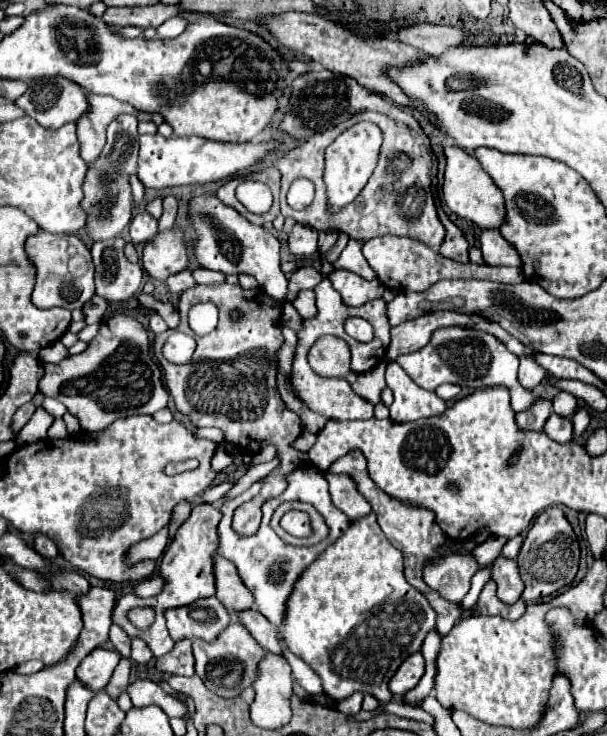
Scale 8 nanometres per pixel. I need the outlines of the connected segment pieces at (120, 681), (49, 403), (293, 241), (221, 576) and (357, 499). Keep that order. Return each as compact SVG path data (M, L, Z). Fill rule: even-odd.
M122 659L120 661L120 667L116 667L108 687L106 687L106 693L116 701L122 693L126 693L128 689L128 679L130 679L130 667L132 667L132 661L130 659Z
M44 397L44 399L42 399L42 407L44 407L50 415L54 415L56 419L60 419L60 417L66 413L66 407L64 407L58 399L52 399L52 397Z
M300 223L294 225L290 233L290 251L298 257L312 257L316 253L316 243L318 243L318 231L312 227L304 227Z
M224 557L214 559L216 569L216 597L230 613L254 609L252 591L242 583L238 569Z
M328 471L324 477L330 485L332 503L342 513L346 513L350 519L364 517L364 515L368 515L368 511L372 511L370 503L362 497L362 493L358 491L358 487L356 487L354 479L350 479L350 475L336 475L336 473Z

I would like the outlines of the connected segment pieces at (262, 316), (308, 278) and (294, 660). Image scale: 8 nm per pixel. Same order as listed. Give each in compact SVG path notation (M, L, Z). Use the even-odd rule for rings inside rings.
M222 283L222 285L216 285L216 287L196 285L196 287L192 287L192 289L186 289L186 291L180 295L178 313L180 313L180 327L178 327L178 331L188 333L188 335L190 335L190 337L194 337L194 341L198 343L198 347L196 347L196 351L194 351L192 359L190 359L188 363L184 363L184 365L176 365L176 363L170 363L168 359L164 359L164 355L162 355L162 347L164 347L166 339L168 339L170 329L168 329L166 333L158 335L158 337L156 337L156 341L154 341L154 351L156 351L156 357L158 357L158 361L160 361L162 369L164 369L164 381L166 381L166 387L168 387L170 395L174 397L174 403L176 403L176 407L178 407L178 411L180 411L180 413L184 413L184 415L188 415L188 417L190 417L190 421L192 421L192 423L196 423L196 427L218 427L218 429L222 429L222 431L224 431L224 437L226 437L228 441L238 443L240 447L242 447L242 439L248 439L248 437L250 437L250 439L254 439L254 441L268 441L268 443L276 445L276 447L278 447L278 459L280 459L280 465L278 465L278 467L276 467L276 469L274 469L268 477L264 477L264 487L262 487L262 491L258 493L258 501L260 501L260 503L264 503L266 499L272 499L272 497L282 495L282 493L284 493L284 489L286 489L286 483L284 483L284 475L286 475L286 471L292 471L292 467L296 467L300 461L304 461L304 459L306 459L306 455L290 447L290 443L296 439L296 433L298 433L296 429L292 429L292 423L290 423L290 421L294 421L294 419L290 419L290 417L298 417L298 415L296 415L296 413L292 413L292 411L286 407L286 403L282 401L282 397L280 397L280 393L278 393L278 389L276 389L278 349L280 349L280 327L278 327L278 323L280 323L280 301L272 299L270 295L266 295L266 291L264 291L264 289L260 289L260 287L250 289L250 291L244 291L240 285L228 285L228 283ZM206 301L212 301L212 303L218 307L218 311L220 311L220 321L218 321L218 327L216 327L212 333L208 333L206 337L198 337L198 335L196 335L196 333L188 327L188 309L190 309L192 305L196 305L196 303L206 303ZM232 309L240 309L240 311L242 311L242 319L240 319L240 321L236 321L236 323L234 323L234 321L230 321L230 317L228 317Z
M302 267L302 269L294 271L290 275L288 293L286 293L286 299L284 301L286 303L292 303L298 297L298 291L302 291L302 289L314 289L320 281L322 281L322 273L318 273L312 267Z
M282 643L282 647L284 647L284 653L286 653L286 661L288 661L290 667L292 667L292 675L294 675L294 679L296 679L296 683L300 683L300 685L308 691L308 695L312 695L312 697L324 695L320 677L318 677L302 659L298 659L296 655L292 655L284 643Z

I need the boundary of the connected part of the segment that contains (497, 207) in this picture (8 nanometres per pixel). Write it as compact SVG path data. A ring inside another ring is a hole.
M446 147L446 173L444 173L444 199L452 213L474 221L480 229L500 229L506 217L504 195L492 181L492 177L482 169L476 157L466 153L462 147Z

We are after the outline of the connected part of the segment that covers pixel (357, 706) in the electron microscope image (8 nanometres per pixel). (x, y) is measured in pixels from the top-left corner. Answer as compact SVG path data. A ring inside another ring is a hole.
M354 693L348 699L342 699L340 703L336 703L338 710L344 714L357 714L362 708L363 693Z

